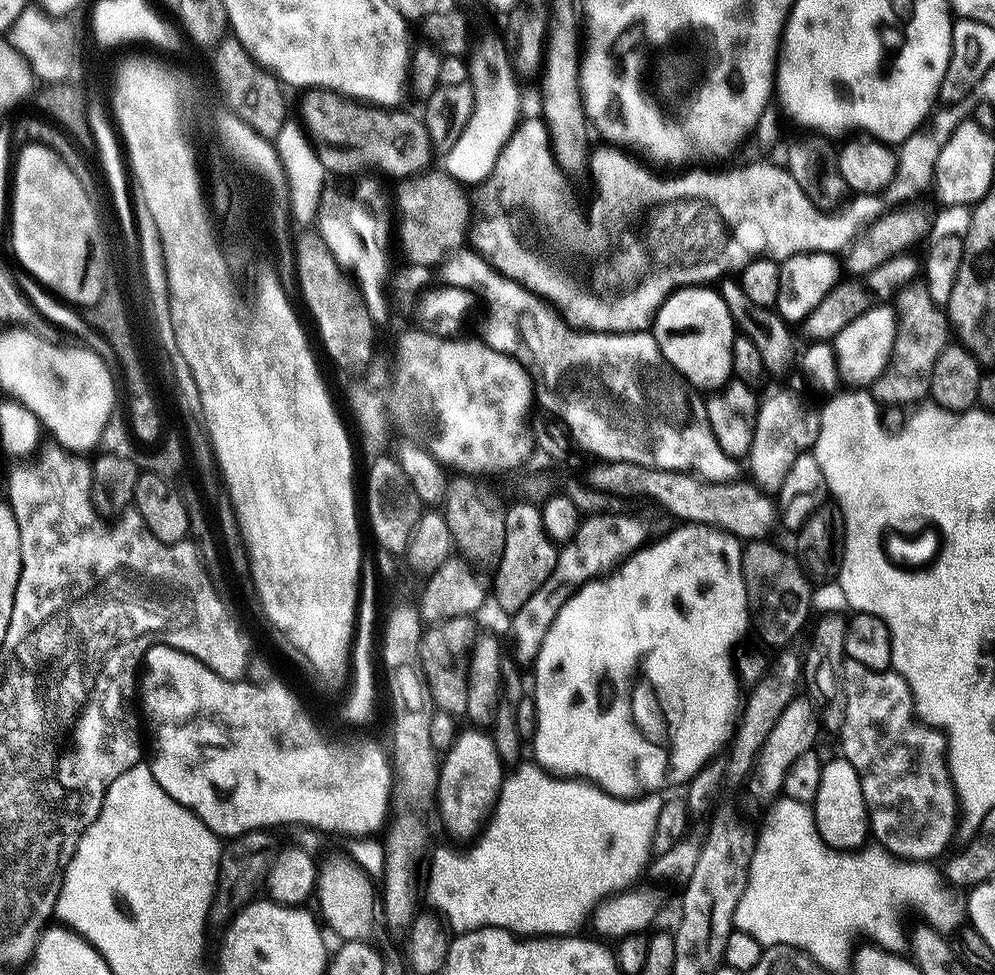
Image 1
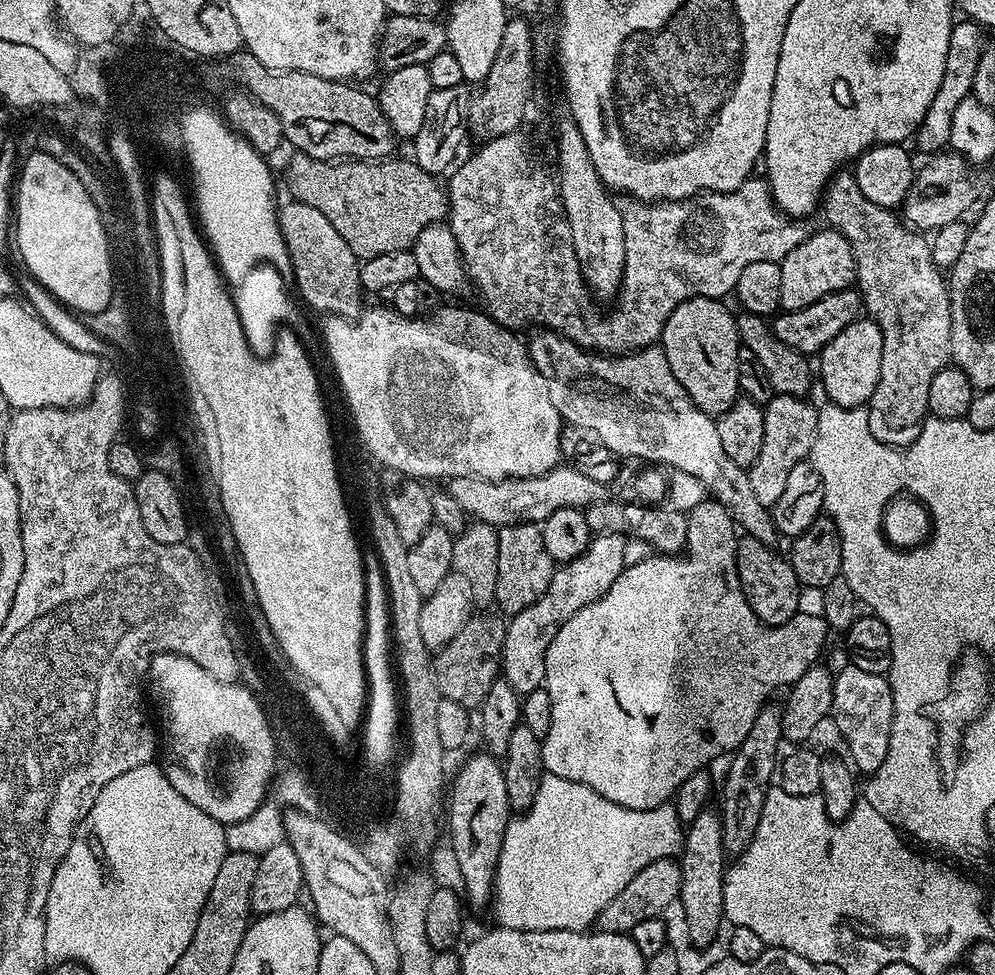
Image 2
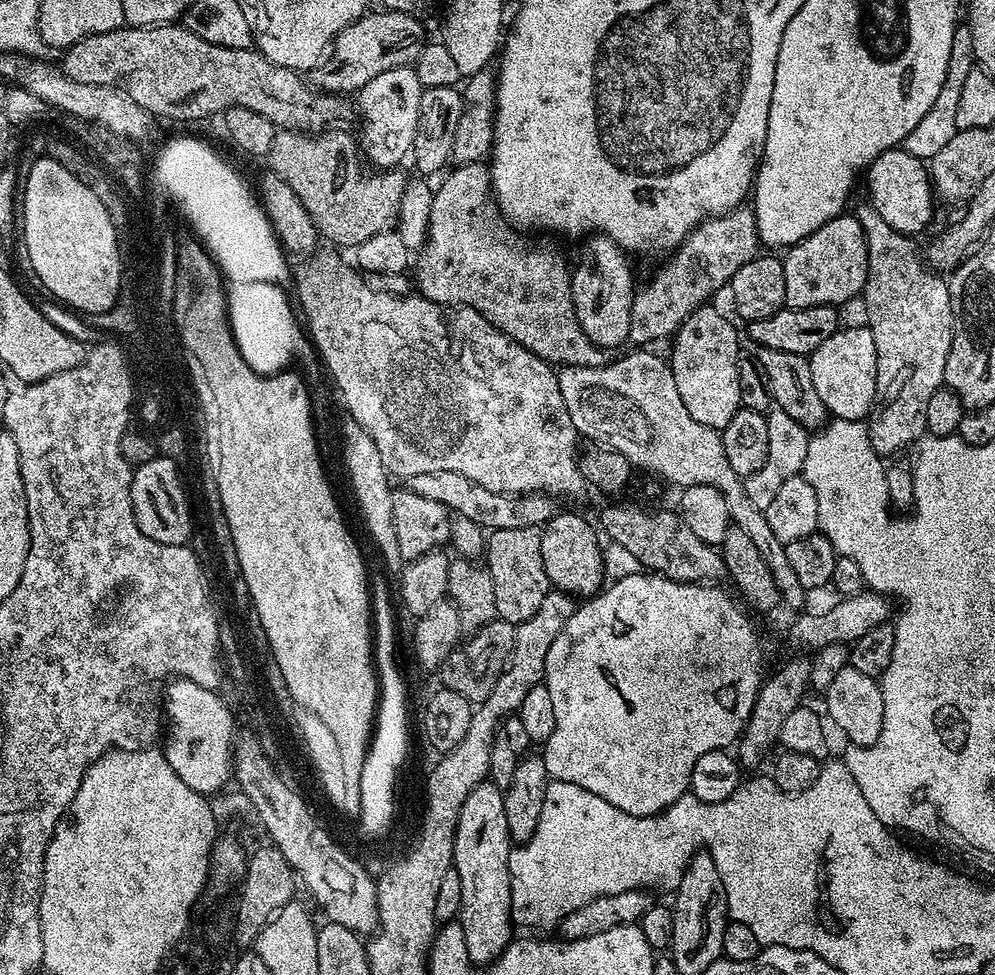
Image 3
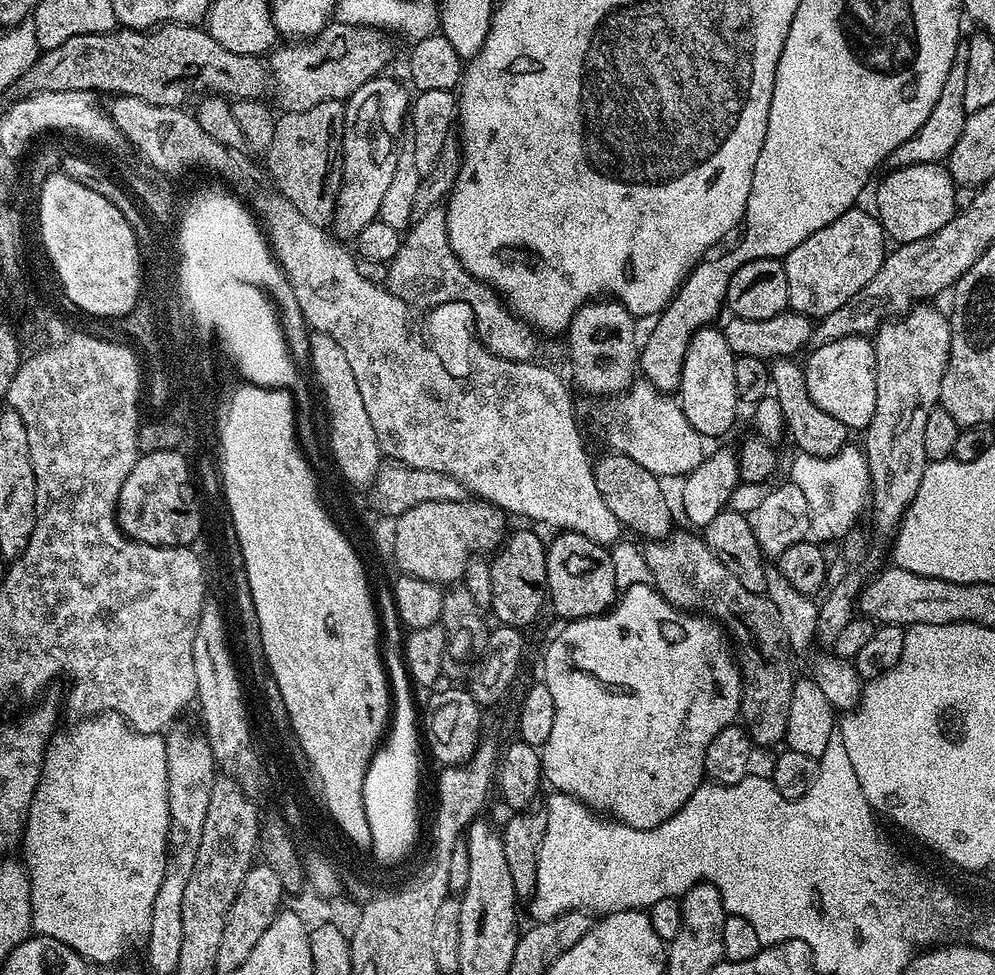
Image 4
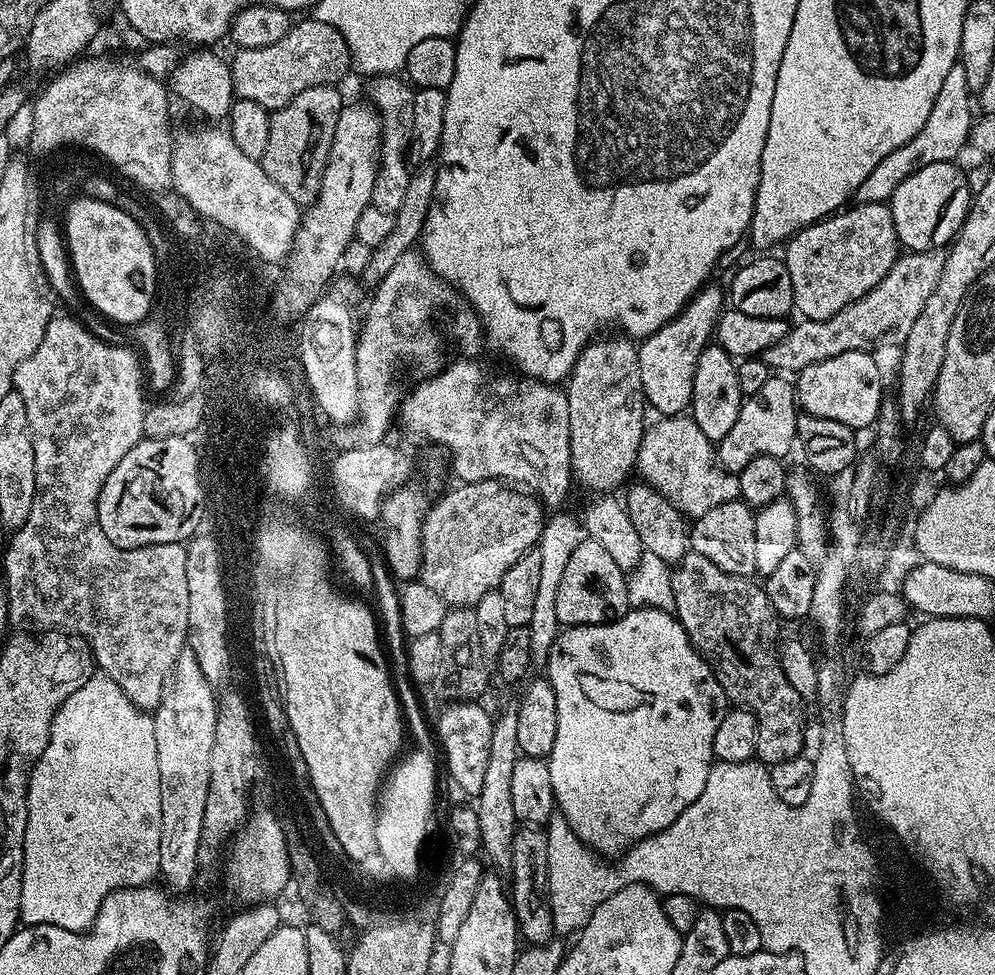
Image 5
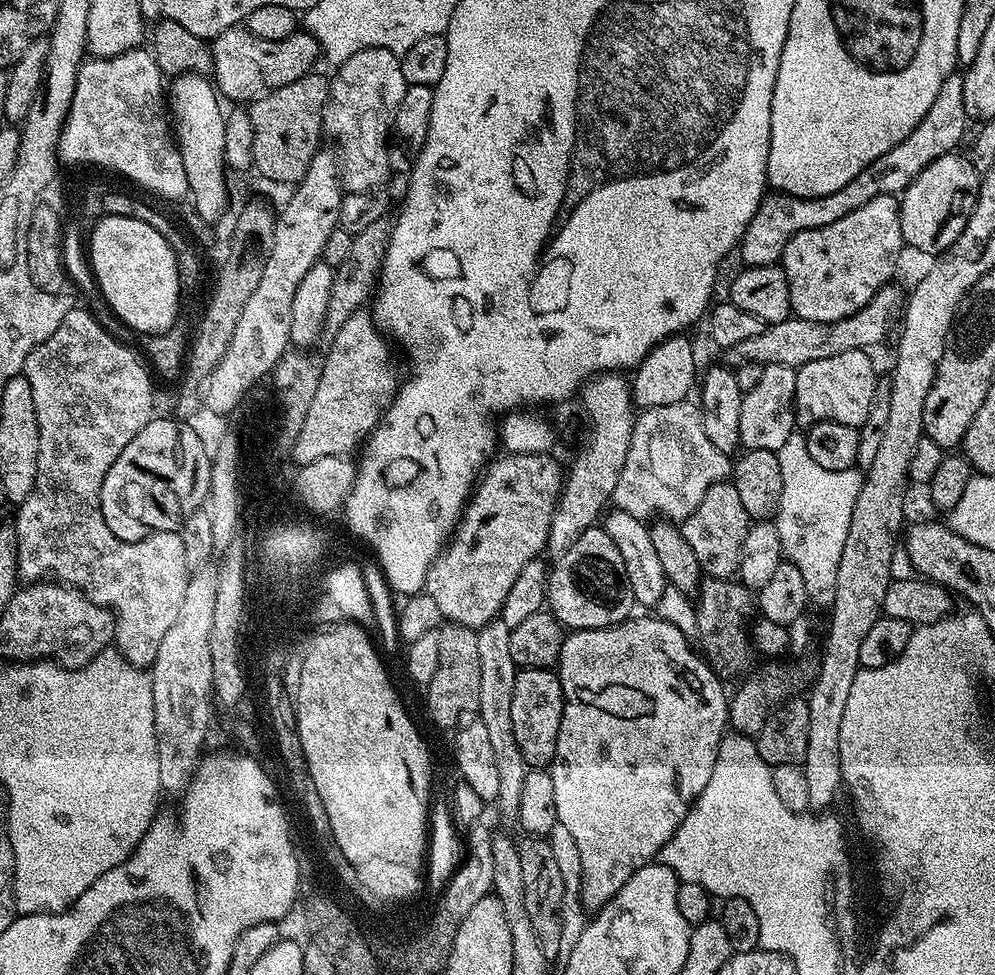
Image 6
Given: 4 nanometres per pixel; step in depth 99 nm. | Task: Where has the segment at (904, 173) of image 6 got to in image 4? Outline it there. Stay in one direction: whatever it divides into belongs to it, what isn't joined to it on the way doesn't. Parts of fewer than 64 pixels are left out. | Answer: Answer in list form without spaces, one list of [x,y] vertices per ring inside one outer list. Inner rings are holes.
[[[961,42],[956,47],[956,57],[950,66],[950,74],[942,86],[942,94],[938,102],[934,102],[934,110],[930,110],[930,118],[922,122],[922,126],[898,150],[894,150],[887,158],[889,169],[905,168],[915,164],[939,164],[947,161],[954,150],[958,138],[962,137],[963,124],[966,122],[969,112],[962,106],[962,98],[966,98],[966,50],[967,43]]]

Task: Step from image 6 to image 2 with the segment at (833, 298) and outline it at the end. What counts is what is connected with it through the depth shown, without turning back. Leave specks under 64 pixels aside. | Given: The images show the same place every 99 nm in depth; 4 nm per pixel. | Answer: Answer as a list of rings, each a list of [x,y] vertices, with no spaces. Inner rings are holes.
[[[825,227],[823,231],[813,231],[806,242],[794,246],[794,250],[790,250],[790,254],[779,261],[782,270],[780,306],[783,311],[802,310],[802,306],[810,306],[810,302],[818,302],[826,298],[826,294],[834,294],[856,284],[856,263],[850,242],[835,228]]]

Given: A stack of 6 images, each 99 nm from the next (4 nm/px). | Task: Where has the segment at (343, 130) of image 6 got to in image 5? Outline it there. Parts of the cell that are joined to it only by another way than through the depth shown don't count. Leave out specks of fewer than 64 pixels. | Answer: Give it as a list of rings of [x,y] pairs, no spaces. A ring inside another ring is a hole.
[[[396,74],[376,76],[368,88],[368,96],[372,108],[379,113],[381,124],[381,141],[378,153],[378,168],[374,182],[374,194],[371,207],[378,211],[395,213],[402,206],[406,186],[410,175],[409,165],[406,163],[406,141],[412,134],[414,122],[414,92],[411,87]]]

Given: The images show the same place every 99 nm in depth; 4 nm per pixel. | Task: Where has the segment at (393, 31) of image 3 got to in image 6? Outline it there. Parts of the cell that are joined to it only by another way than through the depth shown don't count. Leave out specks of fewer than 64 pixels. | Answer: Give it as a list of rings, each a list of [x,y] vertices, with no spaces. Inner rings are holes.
[[[237,26],[230,30],[222,30],[222,34],[214,37],[210,44],[212,52],[211,75],[217,93],[228,102],[251,102],[258,96],[265,96],[276,88],[286,86],[290,82],[298,82],[298,78],[307,76],[317,67],[316,59],[322,56],[318,41],[306,30],[298,30],[290,38],[282,42],[266,42],[266,38],[258,38],[250,34],[247,26]]]

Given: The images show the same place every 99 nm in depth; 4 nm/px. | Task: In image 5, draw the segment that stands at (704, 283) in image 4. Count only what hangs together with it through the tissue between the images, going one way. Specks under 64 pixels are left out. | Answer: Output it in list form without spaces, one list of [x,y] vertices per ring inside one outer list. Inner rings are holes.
[[[705,283],[700,291],[693,294],[688,305],[670,323],[654,334],[639,341],[642,390],[647,407],[661,417],[679,416],[692,407],[694,394],[694,370],[698,366],[698,354],[707,348],[716,331],[720,313],[726,307],[726,292],[723,287]]]

